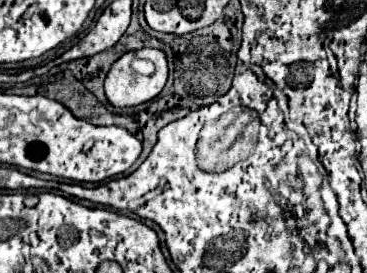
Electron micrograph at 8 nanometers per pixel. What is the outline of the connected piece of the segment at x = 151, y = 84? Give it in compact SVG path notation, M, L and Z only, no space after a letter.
M137 49L121 55L105 79L105 95L113 107L135 107L157 97L167 83L167 59L159 49Z

